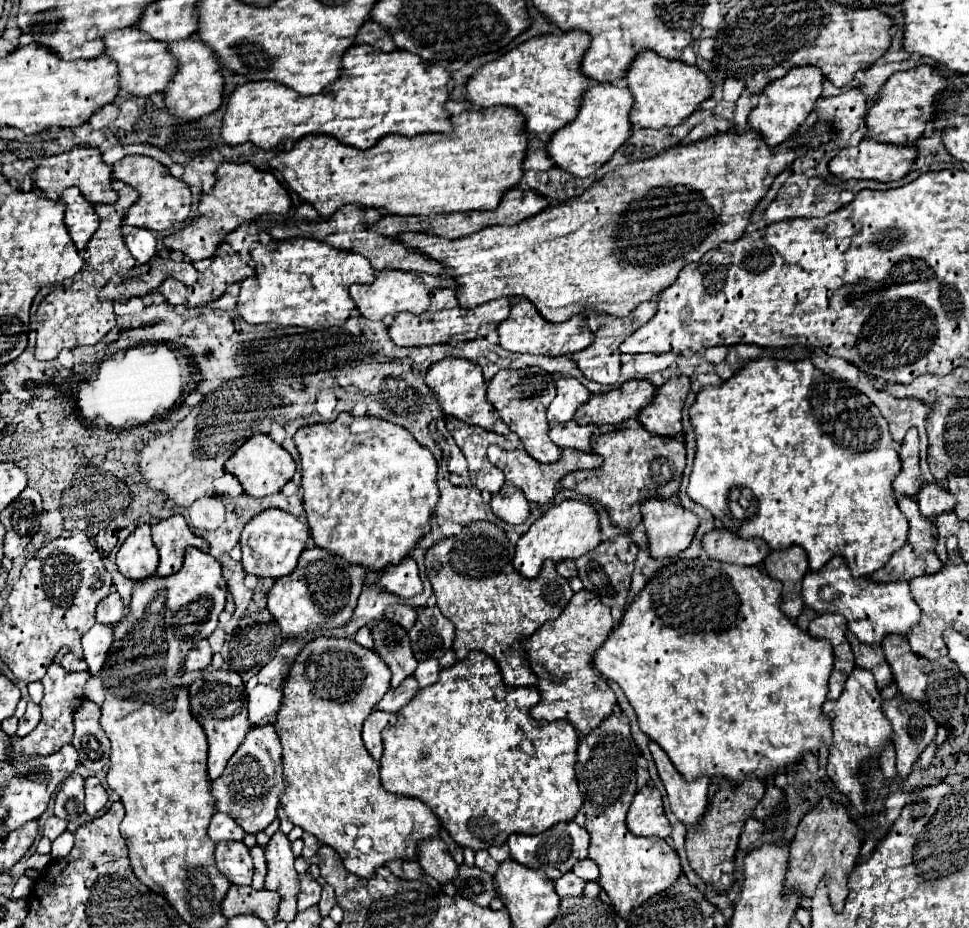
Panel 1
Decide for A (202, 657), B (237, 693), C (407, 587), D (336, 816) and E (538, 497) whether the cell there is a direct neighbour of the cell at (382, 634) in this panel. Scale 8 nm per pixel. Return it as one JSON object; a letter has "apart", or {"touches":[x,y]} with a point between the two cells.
{"A":"apart","B":"apart","C":"apart","D":{"touches":[385,663]},"E":"apart"}

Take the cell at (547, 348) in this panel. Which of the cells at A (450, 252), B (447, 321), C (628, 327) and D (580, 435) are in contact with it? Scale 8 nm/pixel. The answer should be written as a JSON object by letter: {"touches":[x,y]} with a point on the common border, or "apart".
{"A":{"touches":[542,315]},"B":{"touches":[507,316]},"C":{"touches":[584,347]},"D":"apart"}

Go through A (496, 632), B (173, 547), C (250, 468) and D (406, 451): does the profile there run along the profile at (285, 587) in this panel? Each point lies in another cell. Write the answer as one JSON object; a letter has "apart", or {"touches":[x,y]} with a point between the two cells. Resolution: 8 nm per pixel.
{"A":"apart","B":"apart","C":"apart","D":{"touches":[342,557]}}

